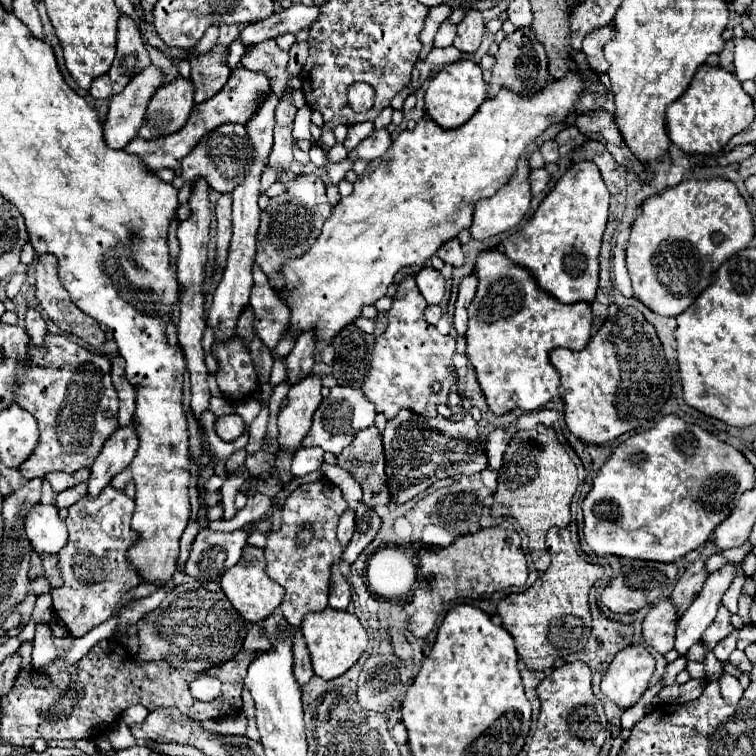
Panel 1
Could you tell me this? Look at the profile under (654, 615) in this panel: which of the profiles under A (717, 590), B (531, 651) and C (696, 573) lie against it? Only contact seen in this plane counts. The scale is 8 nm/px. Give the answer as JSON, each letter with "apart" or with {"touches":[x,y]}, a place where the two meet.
{"A":{"touches":[675,630]},"B":"apart","C":{"touches":[673,605]}}

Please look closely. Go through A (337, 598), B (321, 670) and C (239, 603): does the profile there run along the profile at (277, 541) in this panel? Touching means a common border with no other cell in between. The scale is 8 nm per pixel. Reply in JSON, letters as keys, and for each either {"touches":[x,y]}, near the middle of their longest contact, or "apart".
{"A":{"touches":[329,583]},"B":{"touches":[310,613]},"C":{"touches":[273,579]}}

